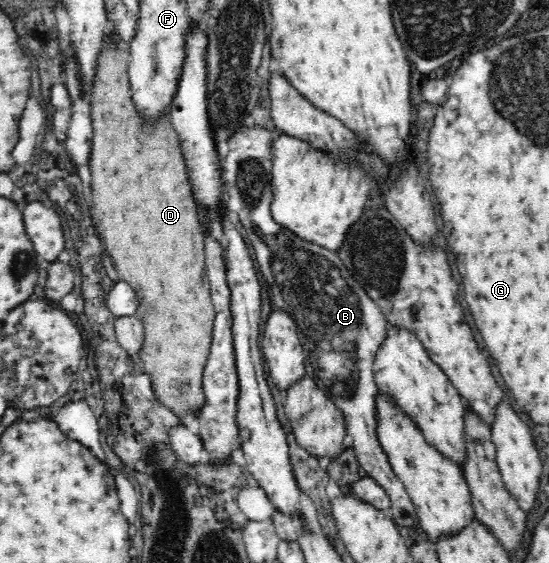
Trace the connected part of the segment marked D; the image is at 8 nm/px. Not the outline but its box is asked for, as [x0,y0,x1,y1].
[89,36,215,425]

